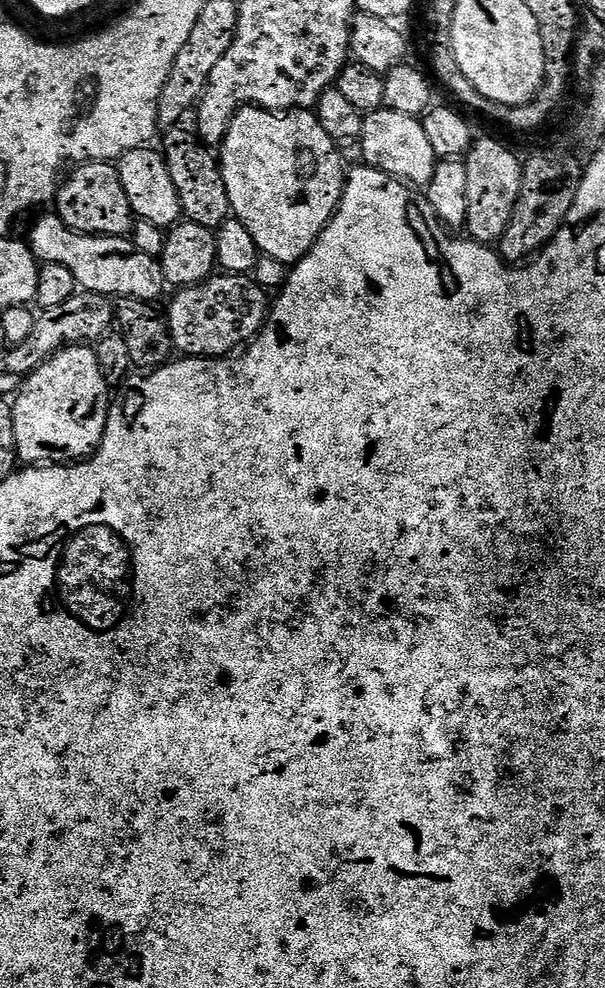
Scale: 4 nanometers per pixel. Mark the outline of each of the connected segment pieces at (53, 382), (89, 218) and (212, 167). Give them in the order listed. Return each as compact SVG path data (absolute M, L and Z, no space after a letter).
M91 347L60 348L38 370L29 372L15 393L11 410L17 457L32 466L67 465L91 457L108 425L108 388L109 381Z
M84 162L68 181L59 185L54 197L55 211L64 225L76 232L85 232L88 236L129 235L134 213L122 190L119 171L108 162Z
M169 131L164 140L162 155L166 166L174 169L174 190L178 190L181 213L189 221L216 230L229 215L228 195L224 179L220 177L217 157L209 145L201 140L195 131Z

